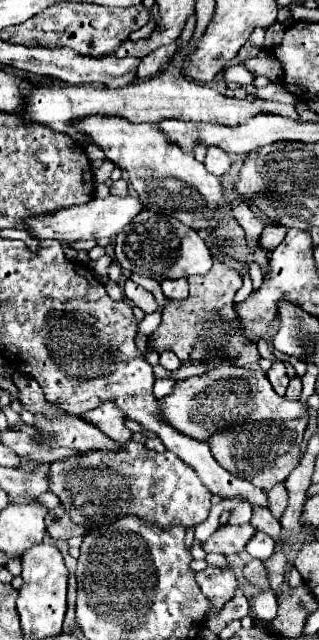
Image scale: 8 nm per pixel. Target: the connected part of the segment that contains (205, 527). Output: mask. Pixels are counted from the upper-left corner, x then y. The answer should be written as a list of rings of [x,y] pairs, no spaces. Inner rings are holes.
[[[233,499],[233,501],[221,501],[221,503],[213,505],[209,517],[207,517],[203,523],[199,523],[199,525],[195,527],[195,537],[197,537],[199,541],[205,541],[205,539],[219,527],[219,515],[221,515],[221,511],[225,511],[225,509],[231,511],[237,503],[239,503],[239,501]]]

